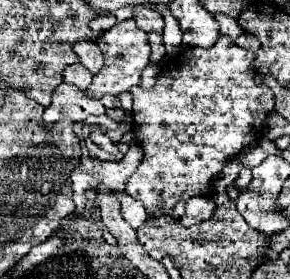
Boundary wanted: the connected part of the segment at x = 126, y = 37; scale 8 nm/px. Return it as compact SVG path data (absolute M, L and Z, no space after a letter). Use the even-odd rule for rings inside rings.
M131 20L115 24L111 30L103 32L97 38L97 44L105 56L105 66L99 74L93 76L93 82L87 90L89 96L101 98L103 94L121 94L129 90L131 86L137 86L141 82L141 72L149 64L149 54L151 54L151 44L147 40L147 32L139 30L137 24Z

